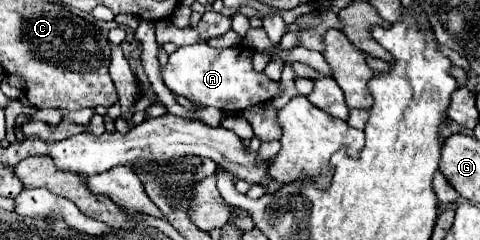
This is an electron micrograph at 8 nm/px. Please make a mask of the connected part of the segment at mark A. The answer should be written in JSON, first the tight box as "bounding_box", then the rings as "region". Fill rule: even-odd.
{"bounding_box":[160,43,280,113],"region":[[[208,43],[184,45],[168,55],[168,63],[160,67],[166,87],[174,95],[186,97],[192,105],[216,107],[224,113],[240,113],[246,107],[268,101],[280,93],[280,85],[252,69],[252,51],[248,47],[214,49]]]}

